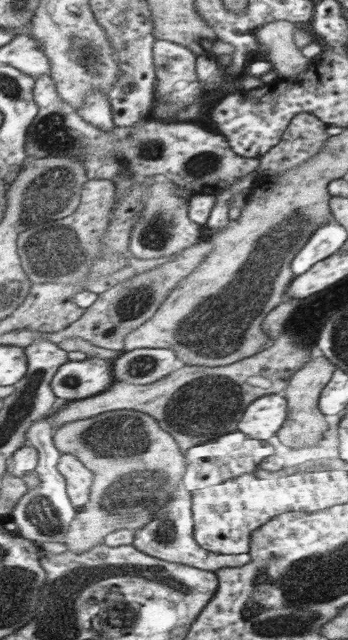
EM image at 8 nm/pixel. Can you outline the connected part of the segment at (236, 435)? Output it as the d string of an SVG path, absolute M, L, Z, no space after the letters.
M233 431L229 435L221 435L213 441L201 443L191 447L189 451L185 449L185 459L189 459L193 463L193 471L201 471L203 479L181 479L181 485L185 485L185 491L195 491L195 489L203 489L205 485L217 485L217 483L225 483L229 479L235 479L237 475L247 475L257 471L259 463L275 453L275 447L271 447L267 441L257 441L257 439L249 439L245 433L241 431Z

